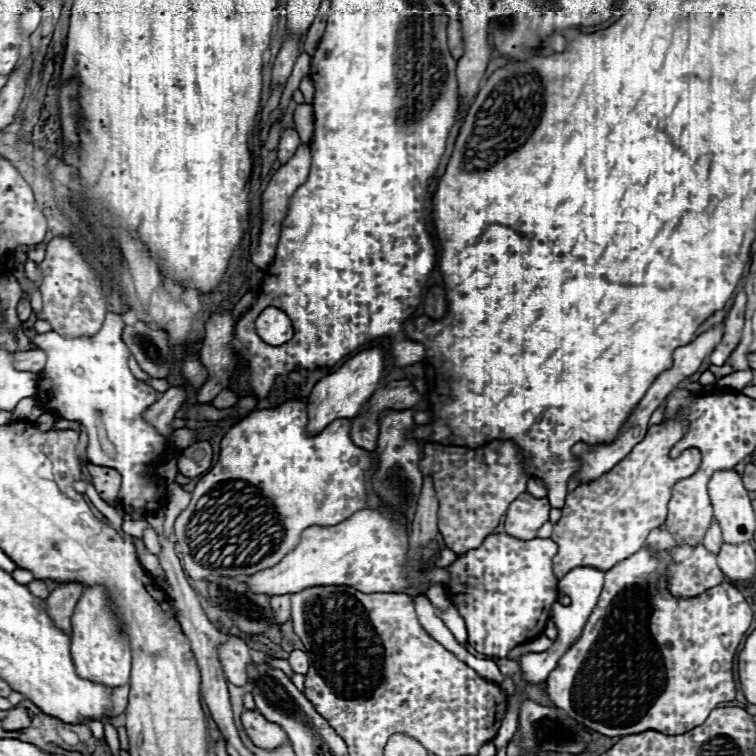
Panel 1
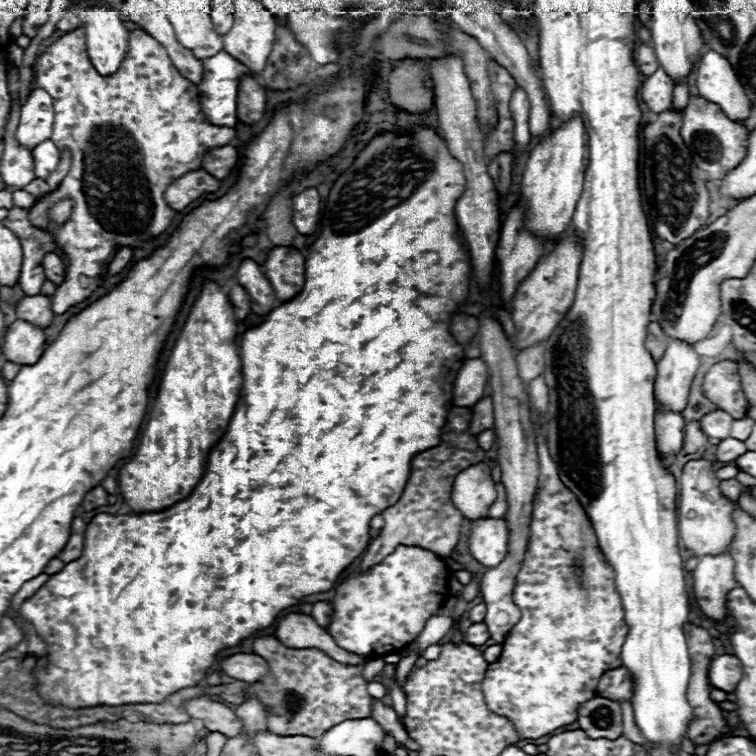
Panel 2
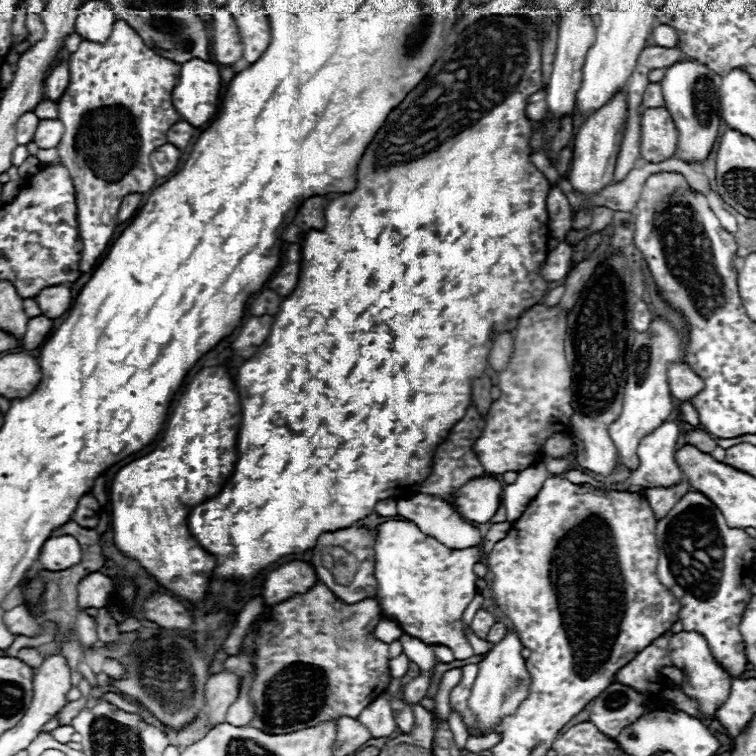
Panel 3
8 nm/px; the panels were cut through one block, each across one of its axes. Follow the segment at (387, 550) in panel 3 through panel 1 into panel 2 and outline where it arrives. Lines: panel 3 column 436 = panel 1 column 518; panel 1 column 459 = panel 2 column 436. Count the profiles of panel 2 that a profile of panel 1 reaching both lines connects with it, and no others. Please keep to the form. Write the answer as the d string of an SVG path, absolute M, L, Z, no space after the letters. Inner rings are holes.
M398 546L368 574L348 576L334 596L334 616L326 632L346 652L376 658L408 646L422 630L426 620L440 610L450 596L448 568L430 550L420 546Z

